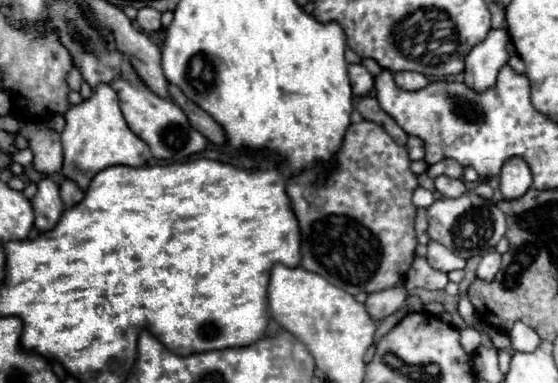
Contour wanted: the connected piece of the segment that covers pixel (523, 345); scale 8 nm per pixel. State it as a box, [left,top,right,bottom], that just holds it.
[510,322,542,352]

